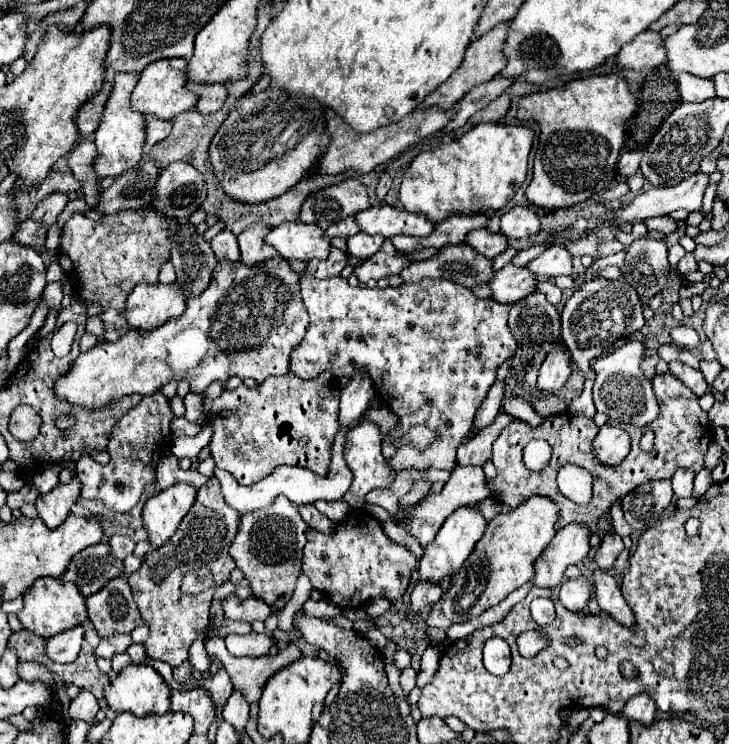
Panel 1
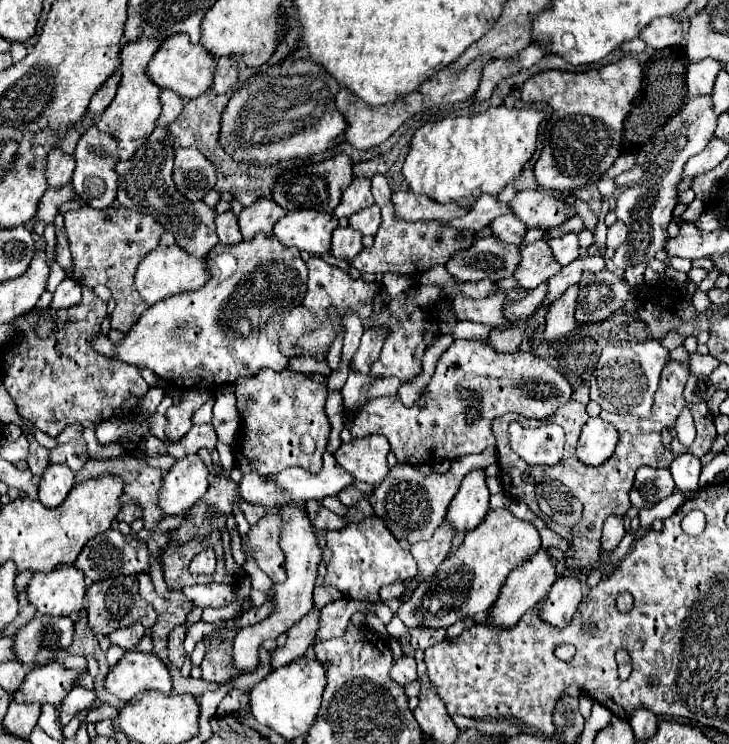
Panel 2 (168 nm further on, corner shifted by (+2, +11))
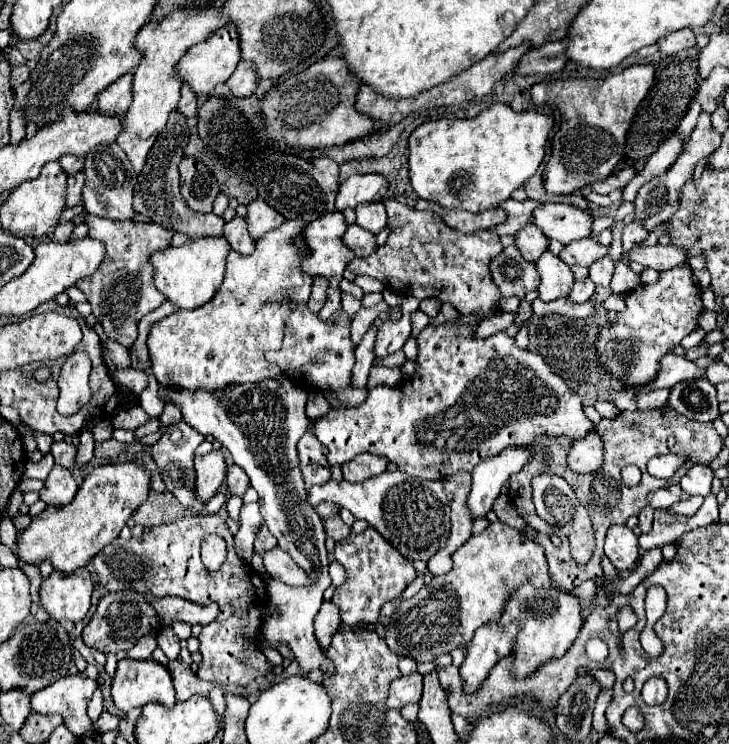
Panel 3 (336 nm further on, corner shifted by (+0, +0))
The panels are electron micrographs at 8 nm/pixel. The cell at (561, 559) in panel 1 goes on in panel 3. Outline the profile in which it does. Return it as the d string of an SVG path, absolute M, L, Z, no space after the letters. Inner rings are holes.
M489 623L475 631L471 643L467 645L465 659L459 667L465 693L477 691L487 679L491 667L495 667L499 659L511 653L517 631L519 623L511 623L509 627L501 627L499 623Z

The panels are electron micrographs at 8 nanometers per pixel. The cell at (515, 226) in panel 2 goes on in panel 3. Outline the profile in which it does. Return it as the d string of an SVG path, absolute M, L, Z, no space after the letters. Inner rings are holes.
M527 225L523 231L519 231L515 235L515 245L519 247L521 255L527 261L535 261L535 259L539 259L547 251L549 239L543 235L543 231L539 231L539 227Z

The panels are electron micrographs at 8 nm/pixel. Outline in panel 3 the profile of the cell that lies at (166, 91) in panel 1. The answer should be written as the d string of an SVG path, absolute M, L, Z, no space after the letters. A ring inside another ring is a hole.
M233 23L225 25L221 31L215 31L211 35L211 39L193 45L183 59L177 65L179 75L183 77L185 83L191 85L191 89L199 95L199 97L207 97L209 93L215 91L217 85L223 85L235 71L237 63L241 61L241 47L239 47L239 37L237 37L237 27Z

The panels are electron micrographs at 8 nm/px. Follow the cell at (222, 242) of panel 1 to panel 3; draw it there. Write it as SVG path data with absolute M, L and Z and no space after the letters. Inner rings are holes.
M235 217L225 225L225 237L231 243L233 251L241 253L241 255L251 255L253 247L255 247L255 239L251 239L249 231L247 231L247 221L243 217Z

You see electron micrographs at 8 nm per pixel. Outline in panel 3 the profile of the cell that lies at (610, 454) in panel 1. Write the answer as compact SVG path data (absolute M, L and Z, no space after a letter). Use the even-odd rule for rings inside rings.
M597 433L587 435L571 445L567 453L567 465L575 473L593 473L603 465L603 441Z

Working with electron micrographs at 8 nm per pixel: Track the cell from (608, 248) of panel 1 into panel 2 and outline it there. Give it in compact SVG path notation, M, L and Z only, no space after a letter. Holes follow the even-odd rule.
M620 220L616 221L607 231L607 247L616 250L627 239L629 229Z

